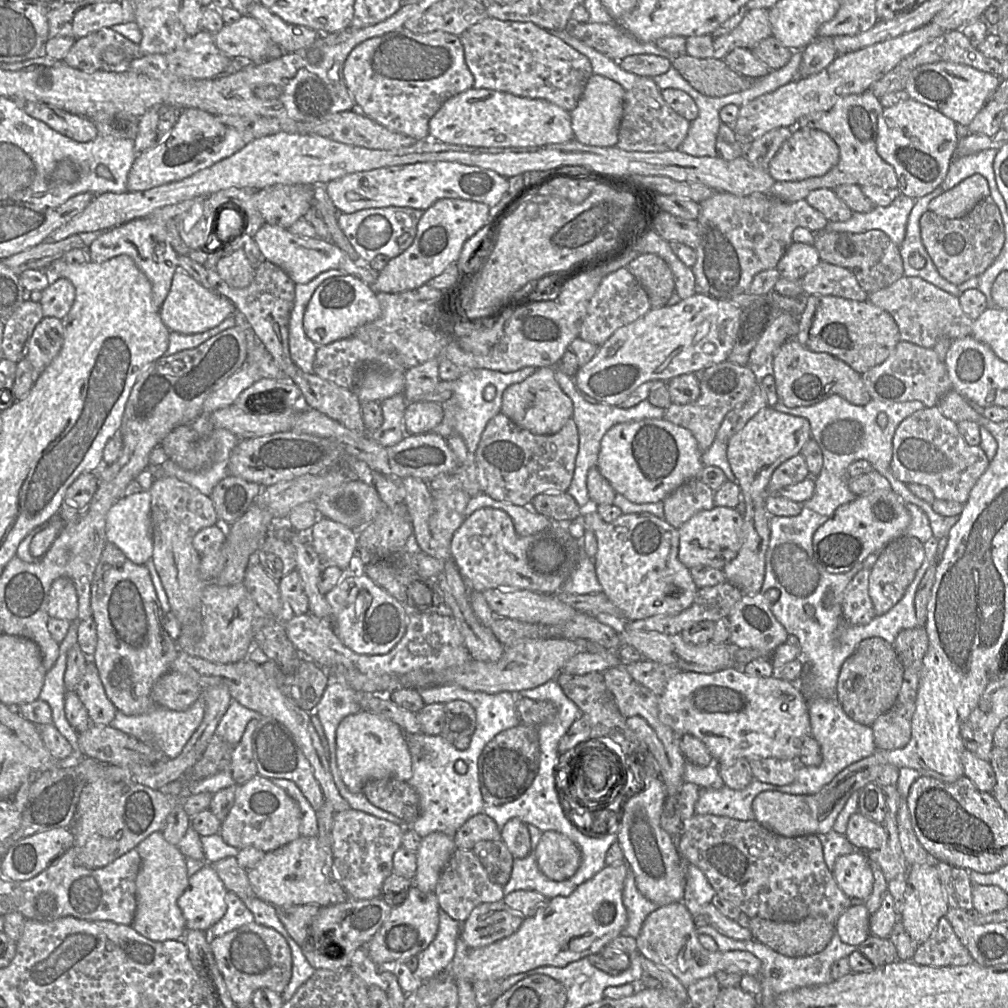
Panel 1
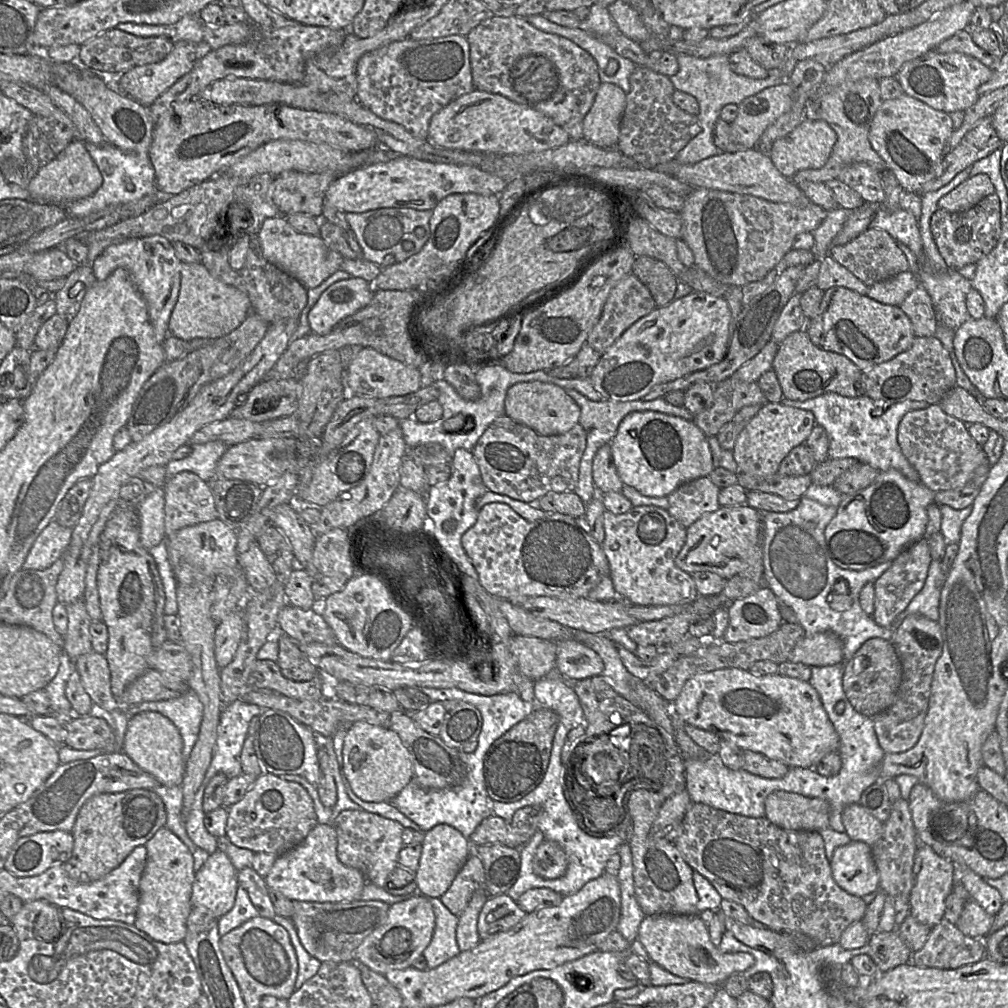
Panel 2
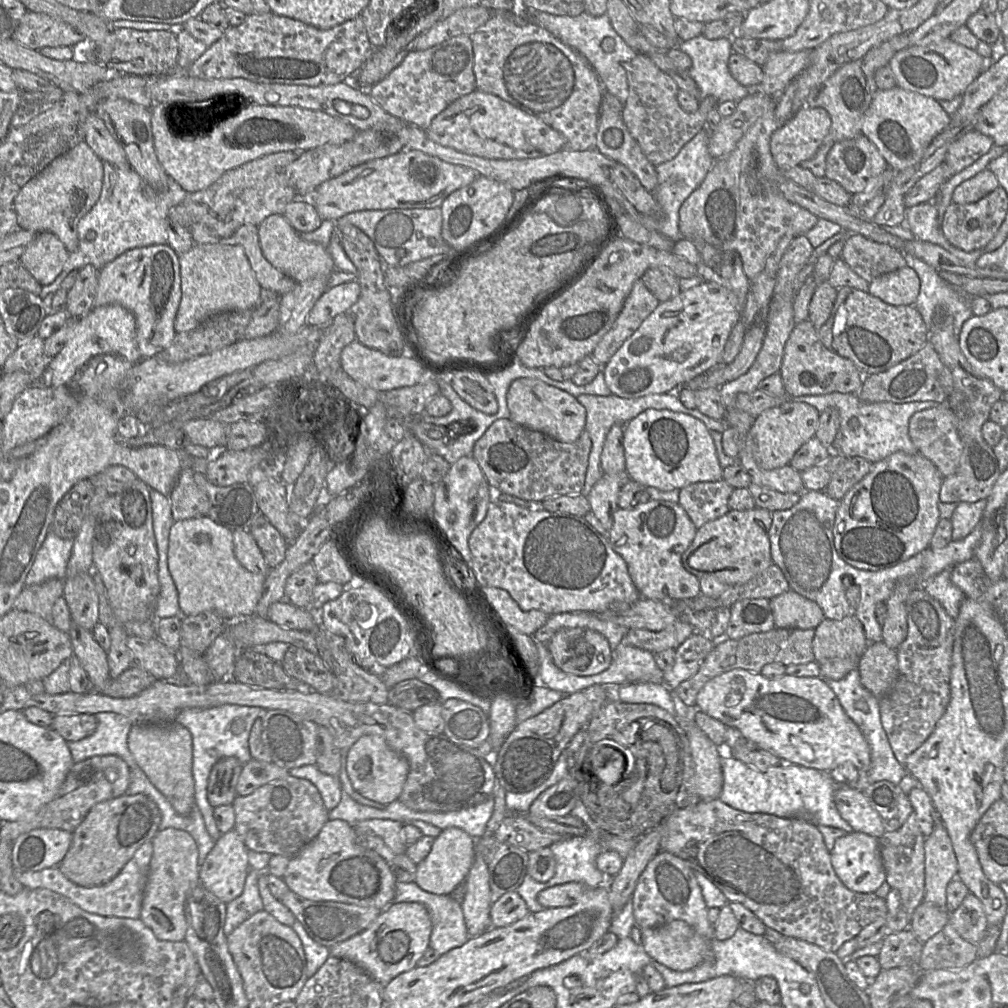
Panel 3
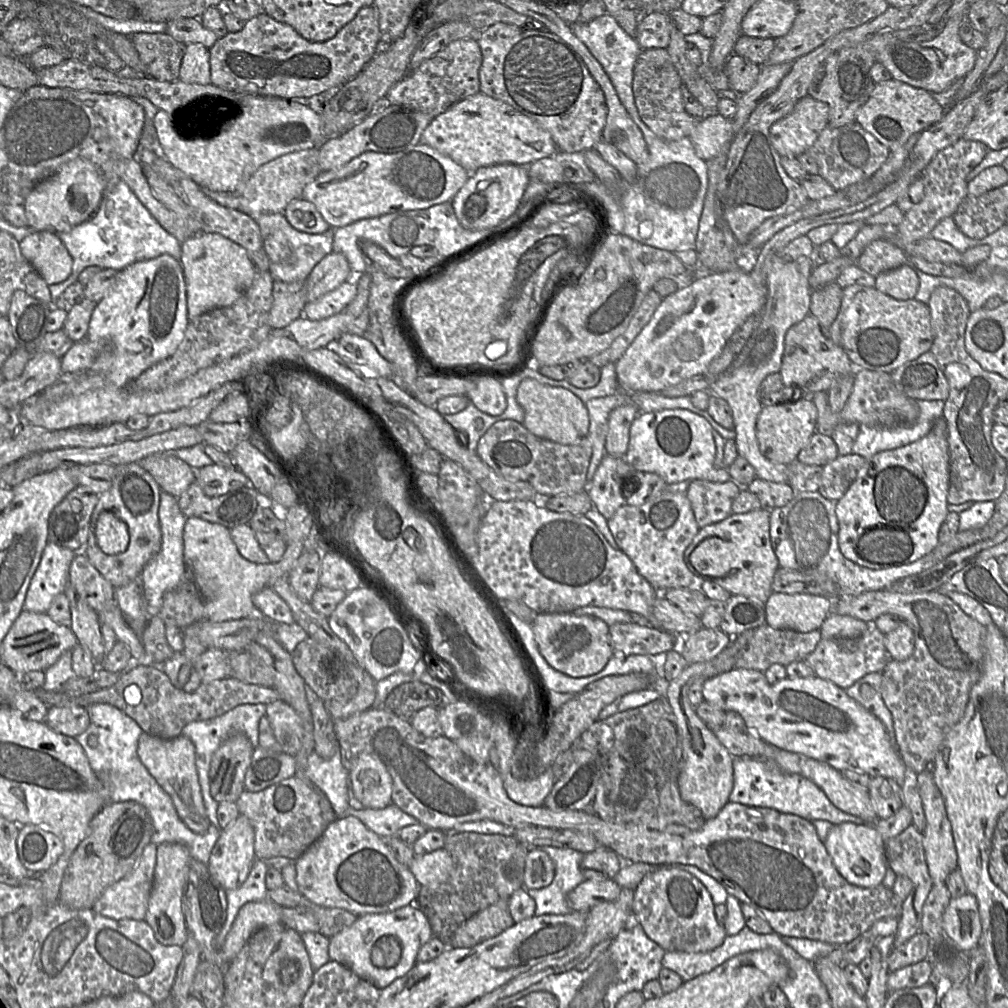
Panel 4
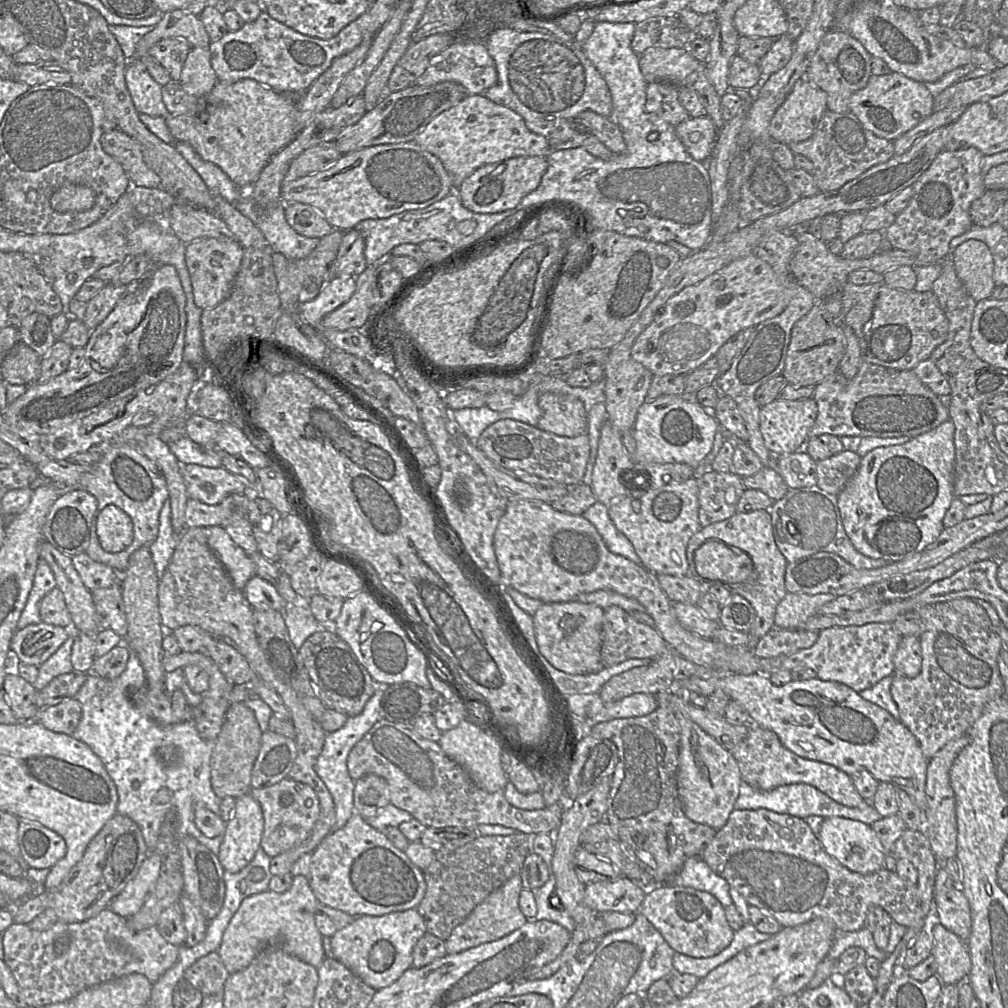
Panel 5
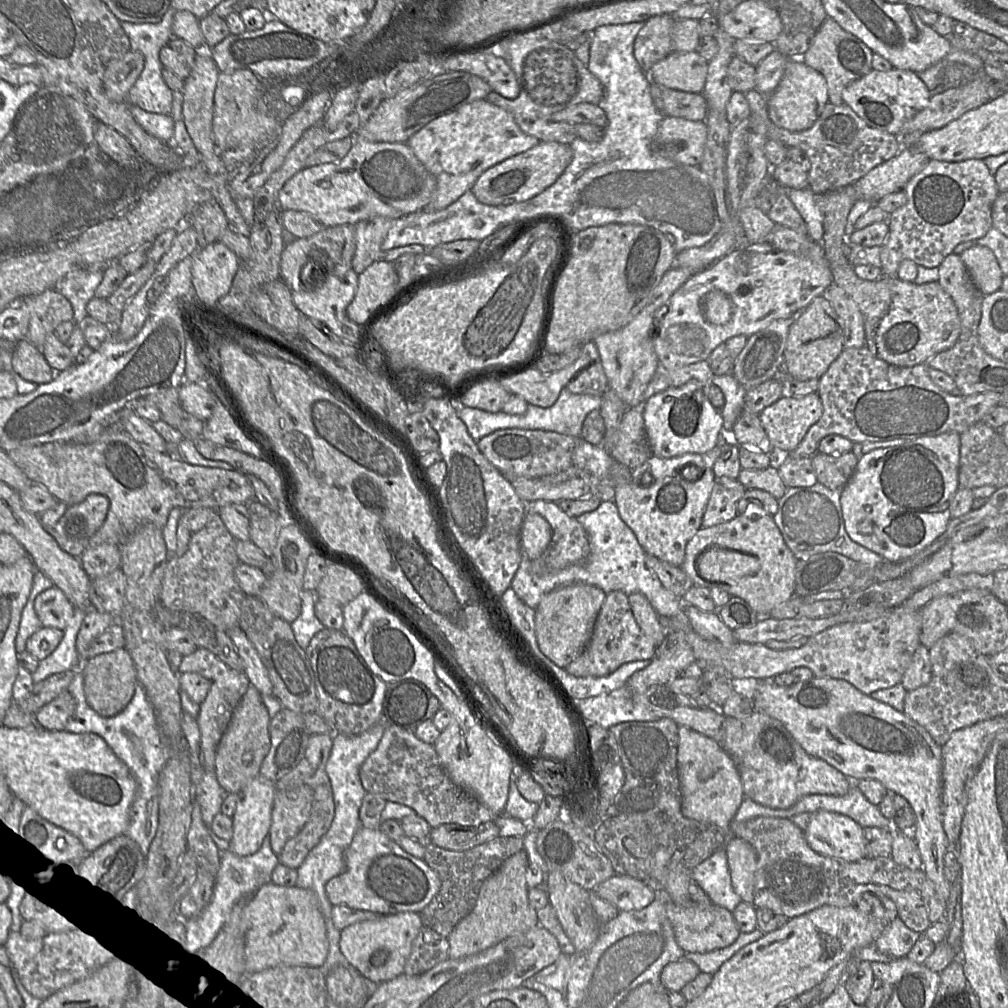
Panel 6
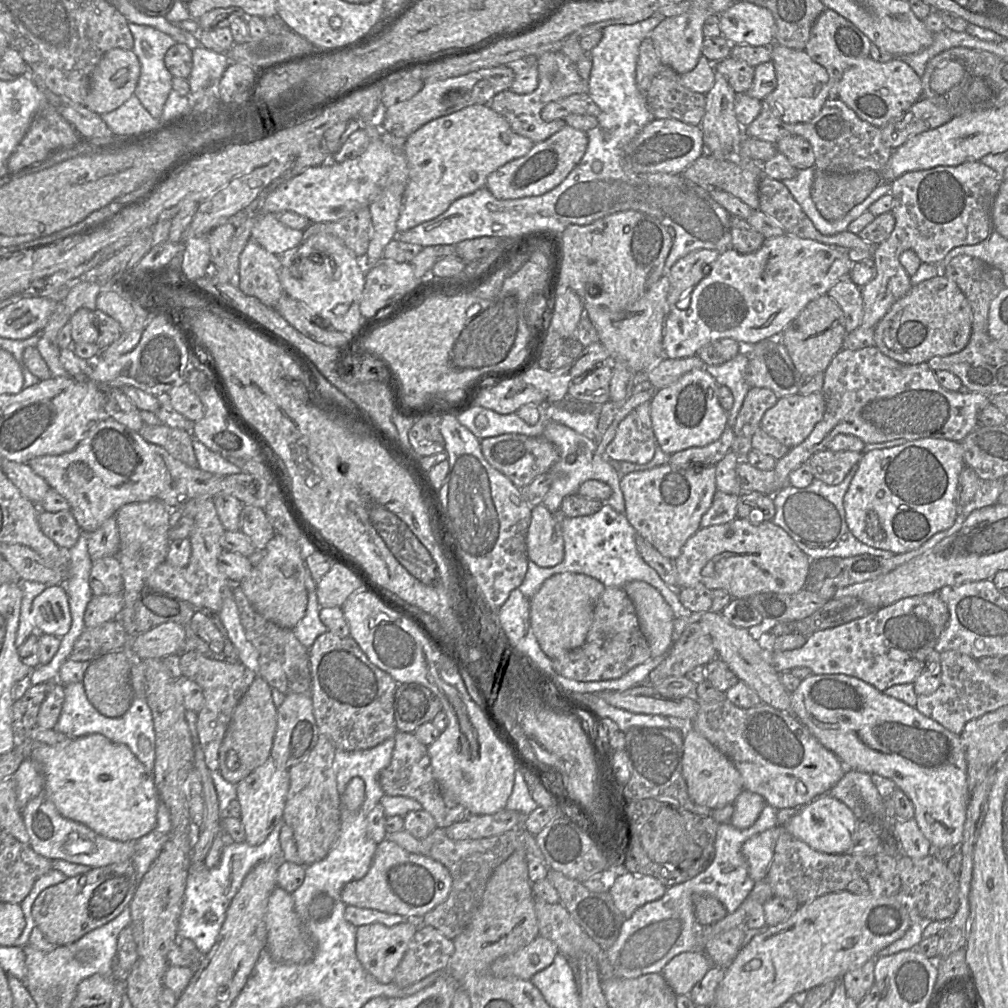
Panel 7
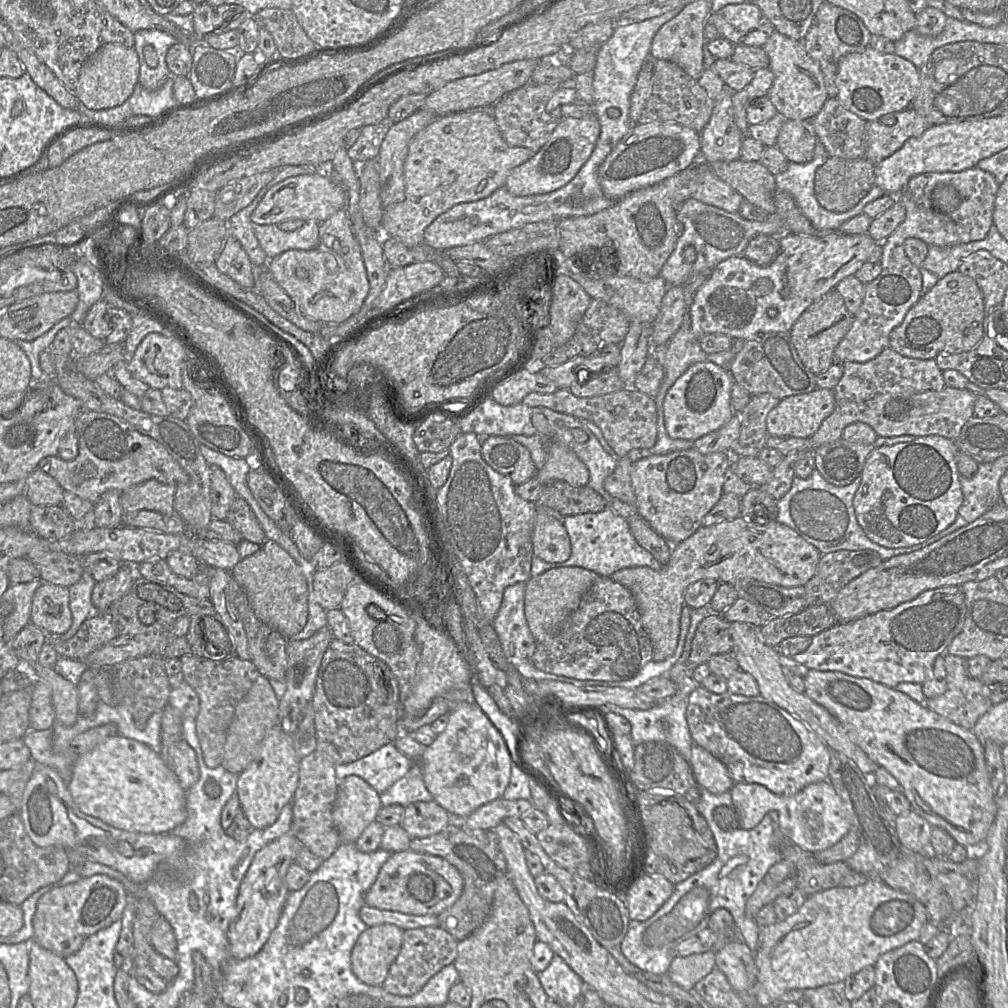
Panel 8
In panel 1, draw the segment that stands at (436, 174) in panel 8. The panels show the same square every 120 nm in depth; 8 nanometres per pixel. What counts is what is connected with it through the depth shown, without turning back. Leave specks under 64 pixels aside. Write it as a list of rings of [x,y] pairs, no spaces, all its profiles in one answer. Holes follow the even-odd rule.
[[[472,87],[447,99],[429,120],[429,137],[447,144],[486,147],[530,147],[574,138],[570,113],[544,99]]]

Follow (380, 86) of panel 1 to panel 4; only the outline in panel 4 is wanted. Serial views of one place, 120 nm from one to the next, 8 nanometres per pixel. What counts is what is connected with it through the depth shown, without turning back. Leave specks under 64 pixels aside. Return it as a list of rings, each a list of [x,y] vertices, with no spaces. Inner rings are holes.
[[[477,36],[453,41],[416,69],[408,71],[389,89],[385,100],[389,104],[404,105],[436,117],[457,101],[480,91],[481,63],[482,53]]]

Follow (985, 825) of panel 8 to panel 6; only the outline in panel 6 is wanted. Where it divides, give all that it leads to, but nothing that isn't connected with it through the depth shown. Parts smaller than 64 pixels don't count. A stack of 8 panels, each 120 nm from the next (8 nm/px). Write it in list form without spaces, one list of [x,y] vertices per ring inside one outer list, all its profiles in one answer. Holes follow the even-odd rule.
[[[813,677],[790,687],[779,687],[771,680],[750,682],[750,696],[754,710],[759,710],[780,721],[794,739],[810,755],[826,761],[852,782],[863,779],[879,781],[889,793],[903,796],[916,815],[911,832],[922,860],[922,869],[933,884],[938,898],[947,901],[951,884],[945,879],[944,855],[951,848],[945,834],[942,814],[942,747],[918,723],[903,712],[877,701],[842,679]]]

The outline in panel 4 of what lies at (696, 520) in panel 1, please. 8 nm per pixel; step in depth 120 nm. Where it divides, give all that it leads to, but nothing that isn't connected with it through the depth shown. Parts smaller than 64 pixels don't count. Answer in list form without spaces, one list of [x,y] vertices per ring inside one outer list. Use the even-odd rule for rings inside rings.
[[[770,509],[731,514],[724,520],[699,529],[684,552],[684,561],[699,582],[718,584],[731,595],[745,596],[766,604],[773,577],[780,567],[770,538]]]

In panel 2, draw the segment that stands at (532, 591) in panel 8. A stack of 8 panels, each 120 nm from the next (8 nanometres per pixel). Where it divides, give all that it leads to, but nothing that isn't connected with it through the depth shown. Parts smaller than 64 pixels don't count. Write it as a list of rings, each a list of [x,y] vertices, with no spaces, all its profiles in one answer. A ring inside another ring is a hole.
[[[562,640],[556,643],[556,668],[565,678],[582,680],[601,676],[604,663],[593,649],[576,640]]]

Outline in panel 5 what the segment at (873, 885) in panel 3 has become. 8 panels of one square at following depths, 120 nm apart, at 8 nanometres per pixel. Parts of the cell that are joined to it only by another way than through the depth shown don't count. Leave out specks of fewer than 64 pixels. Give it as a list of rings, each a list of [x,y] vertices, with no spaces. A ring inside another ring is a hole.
[[[842,817],[824,818],[818,839],[825,852],[852,872],[872,874],[885,868],[886,853],[871,826]]]

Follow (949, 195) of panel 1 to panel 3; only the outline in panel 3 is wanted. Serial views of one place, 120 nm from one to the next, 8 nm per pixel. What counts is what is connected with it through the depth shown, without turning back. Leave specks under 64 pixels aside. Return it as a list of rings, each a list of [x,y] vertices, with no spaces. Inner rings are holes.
[[[984,169],[955,188],[952,194],[952,202],[957,204],[977,202],[998,186],[999,182],[995,174]]]

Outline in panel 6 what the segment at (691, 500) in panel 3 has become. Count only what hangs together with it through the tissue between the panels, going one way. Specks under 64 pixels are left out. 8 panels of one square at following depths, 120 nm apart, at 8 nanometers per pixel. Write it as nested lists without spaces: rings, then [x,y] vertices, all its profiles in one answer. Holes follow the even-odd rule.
[[[715,477],[705,511],[701,519],[701,528],[709,528],[732,520],[737,513],[737,503],[745,488],[738,479]]]

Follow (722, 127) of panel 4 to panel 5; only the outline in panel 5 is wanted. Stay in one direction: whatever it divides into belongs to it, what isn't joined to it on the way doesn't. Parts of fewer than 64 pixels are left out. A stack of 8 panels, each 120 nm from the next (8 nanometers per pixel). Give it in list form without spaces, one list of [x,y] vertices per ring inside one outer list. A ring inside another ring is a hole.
[[[708,116],[689,117],[674,127],[674,131],[689,155],[698,162],[709,158],[718,130]]]

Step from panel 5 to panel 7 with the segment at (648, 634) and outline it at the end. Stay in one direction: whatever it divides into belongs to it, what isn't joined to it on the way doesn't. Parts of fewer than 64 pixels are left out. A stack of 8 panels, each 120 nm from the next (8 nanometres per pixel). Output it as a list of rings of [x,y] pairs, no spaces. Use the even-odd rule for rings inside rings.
[[[606,587],[593,613],[585,642],[556,659],[553,669],[560,675],[580,682],[618,679],[651,658],[647,639],[642,633],[635,607],[623,587]]]

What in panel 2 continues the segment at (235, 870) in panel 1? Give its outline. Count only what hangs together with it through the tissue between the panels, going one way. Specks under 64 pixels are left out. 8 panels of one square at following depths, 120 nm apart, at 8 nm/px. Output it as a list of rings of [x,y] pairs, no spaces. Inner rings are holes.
[[[245,867],[238,871],[237,878],[239,886],[247,891],[253,906],[258,911],[258,916],[273,919],[276,912],[264,877],[251,867]]]

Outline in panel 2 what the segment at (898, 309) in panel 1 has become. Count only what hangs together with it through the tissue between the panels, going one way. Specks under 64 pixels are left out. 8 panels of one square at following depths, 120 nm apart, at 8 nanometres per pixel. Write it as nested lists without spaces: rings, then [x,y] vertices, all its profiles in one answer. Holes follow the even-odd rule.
[[[919,284],[899,307],[910,319],[915,337],[935,335],[937,315],[932,299],[922,284]]]

